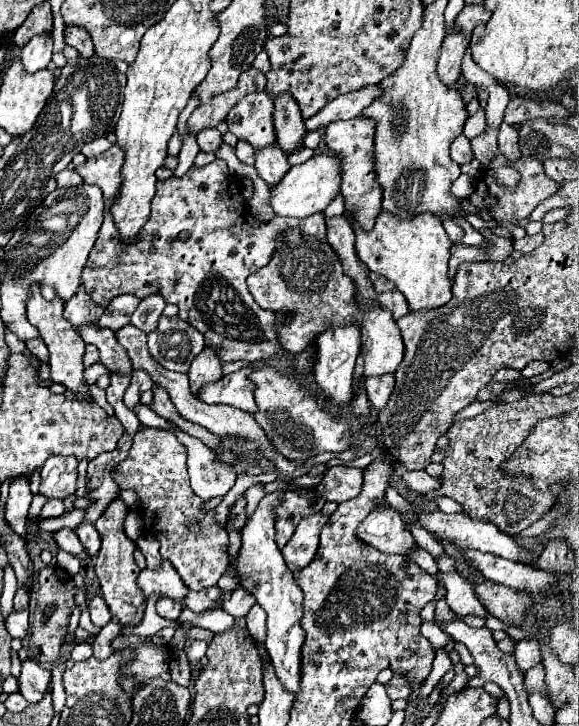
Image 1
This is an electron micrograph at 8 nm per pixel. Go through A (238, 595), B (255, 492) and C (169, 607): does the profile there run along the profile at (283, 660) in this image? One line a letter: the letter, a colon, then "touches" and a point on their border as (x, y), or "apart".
A: touches (249, 593)
B: touches (255, 510)
C: apart

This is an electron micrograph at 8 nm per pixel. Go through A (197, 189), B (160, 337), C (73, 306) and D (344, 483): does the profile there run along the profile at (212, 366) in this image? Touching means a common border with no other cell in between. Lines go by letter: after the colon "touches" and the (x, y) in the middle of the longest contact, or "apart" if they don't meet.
A: touches (217, 351)
B: touches (194, 358)
C: apart
D: apart

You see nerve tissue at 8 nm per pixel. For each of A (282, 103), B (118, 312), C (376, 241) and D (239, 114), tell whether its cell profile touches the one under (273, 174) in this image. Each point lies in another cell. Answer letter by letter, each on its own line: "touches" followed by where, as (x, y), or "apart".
A: touches (281, 149)
B: apart
C: apart
D: touches (265, 146)

